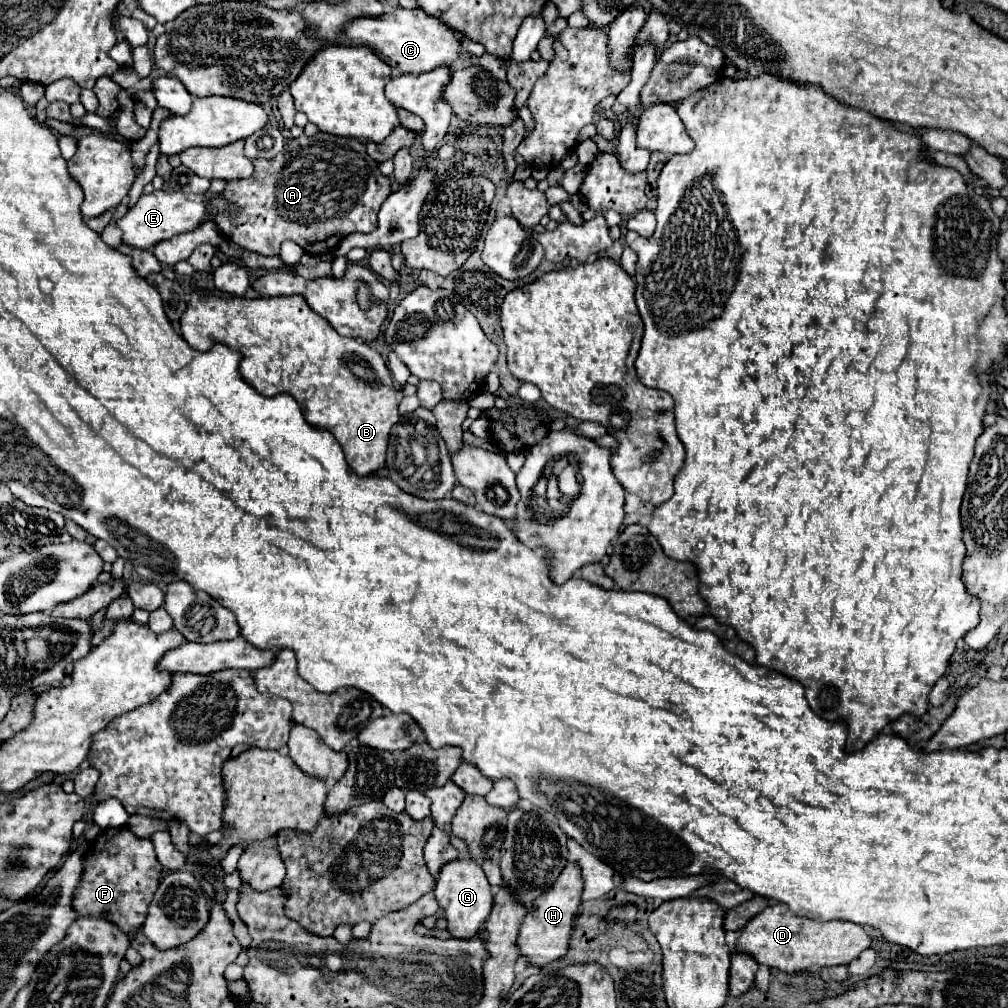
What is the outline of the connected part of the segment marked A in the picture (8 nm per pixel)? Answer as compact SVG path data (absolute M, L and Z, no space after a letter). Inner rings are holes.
M318 133L314 137L298 137L288 141L288 145L272 159L254 159L254 173L248 179L228 181L222 197L228 205L236 205L238 211L232 213L230 207L218 211L214 223L224 239L234 241L242 249L260 253L260 255L278 255L282 241L294 241L304 251L322 255L332 251L342 237L360 231L370 233L378 225L378 209L392 193L392 183L378 169L378 163L372 161L366 153L366 145L360 141L348 141L344 137L332 137Z

